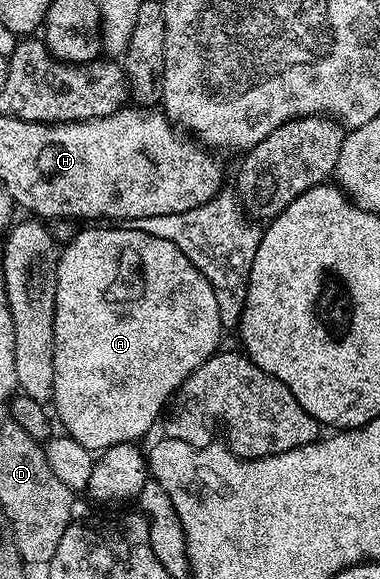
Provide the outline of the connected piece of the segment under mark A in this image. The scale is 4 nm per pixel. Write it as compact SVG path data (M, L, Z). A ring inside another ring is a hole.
M86 226L83 232L78 232L70 240L67 248L61 249L58 257L58 269L56 270L56 310L54 311L54 395L52 405L58 411L58 420L63 424L65 435L71 436L80 446L84 446L89 452L101 453L104 448L111 448L117 444L132 444L141 441L141 436L153 426L159 423L168 401L178 391L178 387L199 368L200 365L219 351L224 335L224 329L220 322L220 306L216 306L216 294L192 266L192 262L172 242L164 238L156 238L148 234L138 226Z

